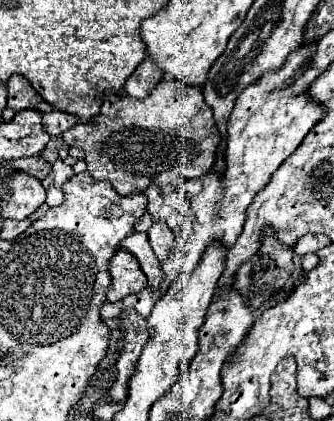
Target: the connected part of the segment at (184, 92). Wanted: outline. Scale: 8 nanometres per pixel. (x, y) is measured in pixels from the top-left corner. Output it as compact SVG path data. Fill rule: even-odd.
M160 81L144 99L130 95L116 95L108 91L98 117L88 123L76 123L62 133L68 147L80 147L86 153L86 171L94 179L108 179L120 195L144 191L148 185L168 185L176 177L202 179L216 157L218 127L210 107L204 103L200 87L180 87L180 81Z

